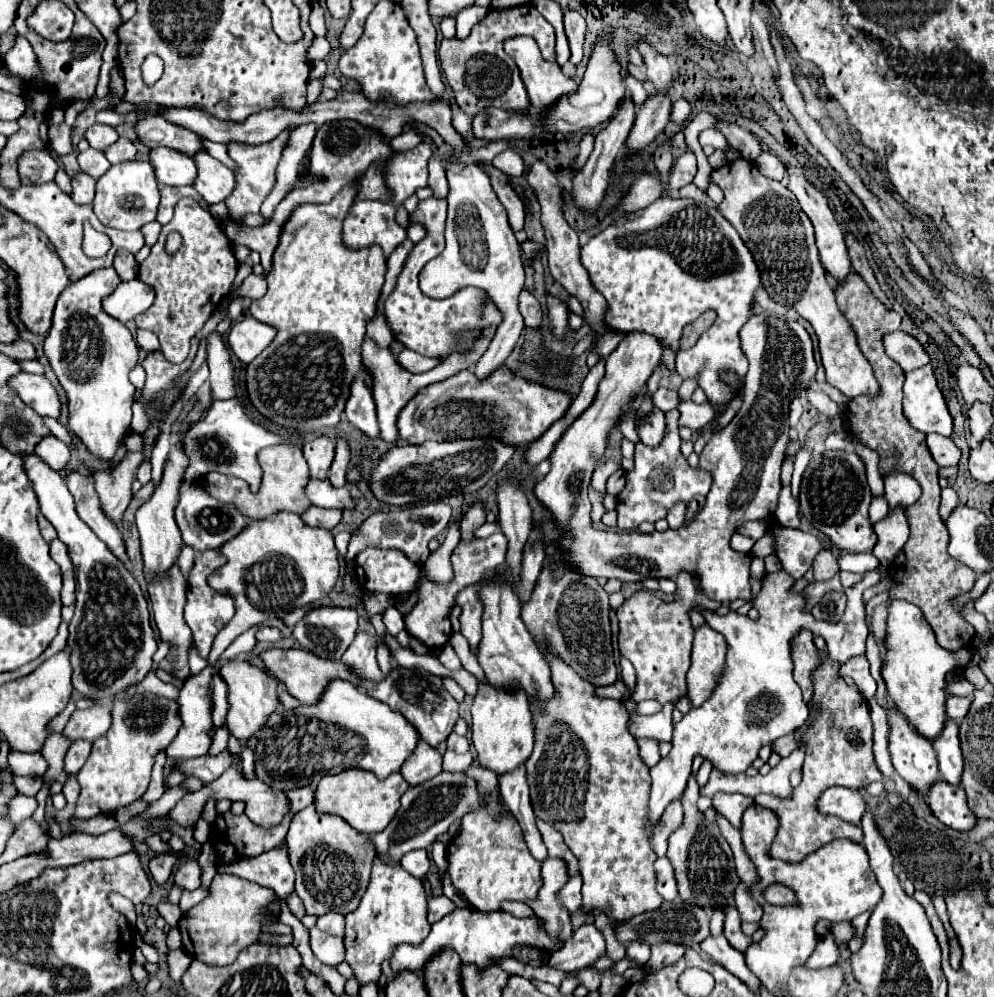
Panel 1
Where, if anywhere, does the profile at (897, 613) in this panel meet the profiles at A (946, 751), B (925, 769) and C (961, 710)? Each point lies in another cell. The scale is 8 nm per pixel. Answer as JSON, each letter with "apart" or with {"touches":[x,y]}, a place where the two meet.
{"A":{"touches":[942,730]},"B":{"touches":[909,726]},"C":{"touches":[945,708]}}

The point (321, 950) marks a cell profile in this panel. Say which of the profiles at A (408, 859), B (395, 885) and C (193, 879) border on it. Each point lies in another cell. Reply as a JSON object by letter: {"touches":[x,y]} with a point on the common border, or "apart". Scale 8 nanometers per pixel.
{"A":"apart","B":{"touches":[344,948]},"C":"apart"}

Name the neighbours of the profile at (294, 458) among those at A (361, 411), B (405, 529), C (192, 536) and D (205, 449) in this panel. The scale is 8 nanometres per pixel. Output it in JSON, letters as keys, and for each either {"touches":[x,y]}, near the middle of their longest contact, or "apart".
{"A":"apart","B":"apart","C":{"touches":[224,501]},"D":{"touches":[259,465]}}

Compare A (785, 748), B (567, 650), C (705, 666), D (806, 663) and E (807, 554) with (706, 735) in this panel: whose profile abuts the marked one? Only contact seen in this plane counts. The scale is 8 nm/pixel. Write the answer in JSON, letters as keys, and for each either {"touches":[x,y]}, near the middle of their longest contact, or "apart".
{"A":{"touches":[780,737]},"B":"apart","C":{"touches":[723,661]},"D":{"touches":[793,663]},"E":{"touches":[788,573]}}

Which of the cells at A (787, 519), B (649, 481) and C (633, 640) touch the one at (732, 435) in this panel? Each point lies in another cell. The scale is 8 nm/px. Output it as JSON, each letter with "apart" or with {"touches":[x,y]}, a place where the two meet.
{"A":{"touches":[777,502]},"B":{"touches":[711,477]},"C":{"touches":[708,596]}}

